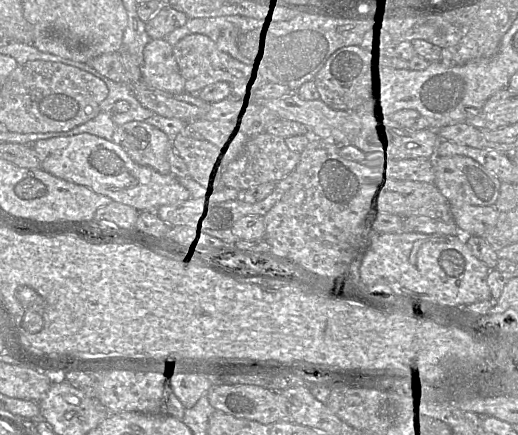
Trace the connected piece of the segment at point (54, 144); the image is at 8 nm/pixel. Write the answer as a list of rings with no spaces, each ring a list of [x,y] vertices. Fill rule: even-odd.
[[[89,133],[72,136],[59,136],[36,141],[33,149],[40,160],[41,169],[66,181],[86,186],[98,194],[113,201],[129,205],[140,211],[156,211],[157,208],[169,204],[177,204],[191,198],[191,193],[173,174],[161,174],[148,166],[134,162],[118,144]]]

